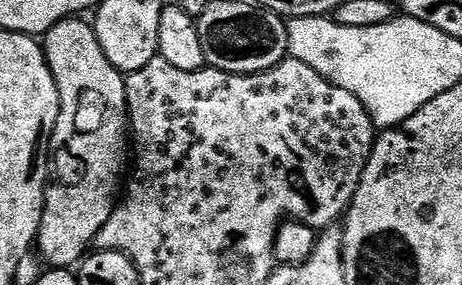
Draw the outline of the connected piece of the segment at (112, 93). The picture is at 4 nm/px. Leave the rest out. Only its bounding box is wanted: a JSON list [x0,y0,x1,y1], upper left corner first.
[37,18,129,269]

